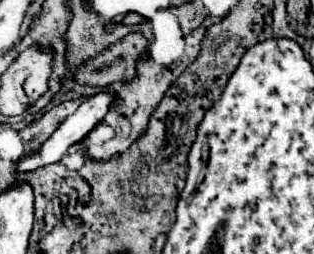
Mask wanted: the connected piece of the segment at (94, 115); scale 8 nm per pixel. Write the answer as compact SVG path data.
M99 92L89 100L85 100L75 114L67 116L59 124L59 128L49 136L49 140L41 146L39 152L27 154L17 164L17 172L25 174L25 172L33 172L35 168L43 168L47 164L57 162L73 144L79 144L103 120L113 98L115 94L111 92Z

